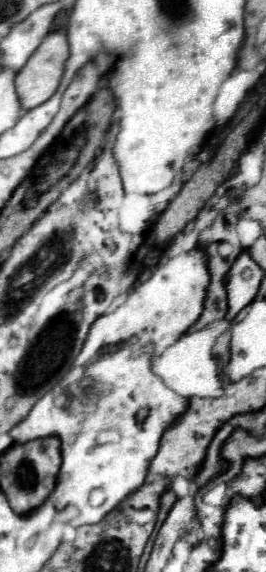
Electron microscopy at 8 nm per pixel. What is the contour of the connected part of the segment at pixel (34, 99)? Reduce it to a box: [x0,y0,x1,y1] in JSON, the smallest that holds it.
[16,29,66,109]

